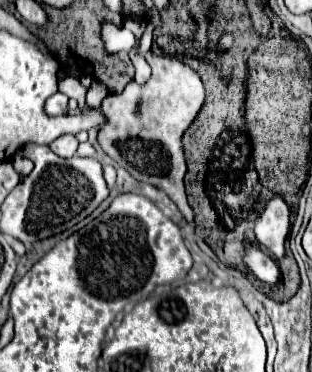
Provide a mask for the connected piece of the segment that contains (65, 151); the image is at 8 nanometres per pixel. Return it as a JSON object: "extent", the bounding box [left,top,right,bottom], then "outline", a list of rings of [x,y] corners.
{"extent":[51,134,79,158],"outline":[[[65,134],[63,138],[51,142],[51,150],[53,150],[57,156],[61,156],[61,158],[71,158],[71,156],[75,156],[75,154],[77,154],[77,146],[79,146],[77,138],[75,138],[75,136],[69,136],[69,134]]]}

